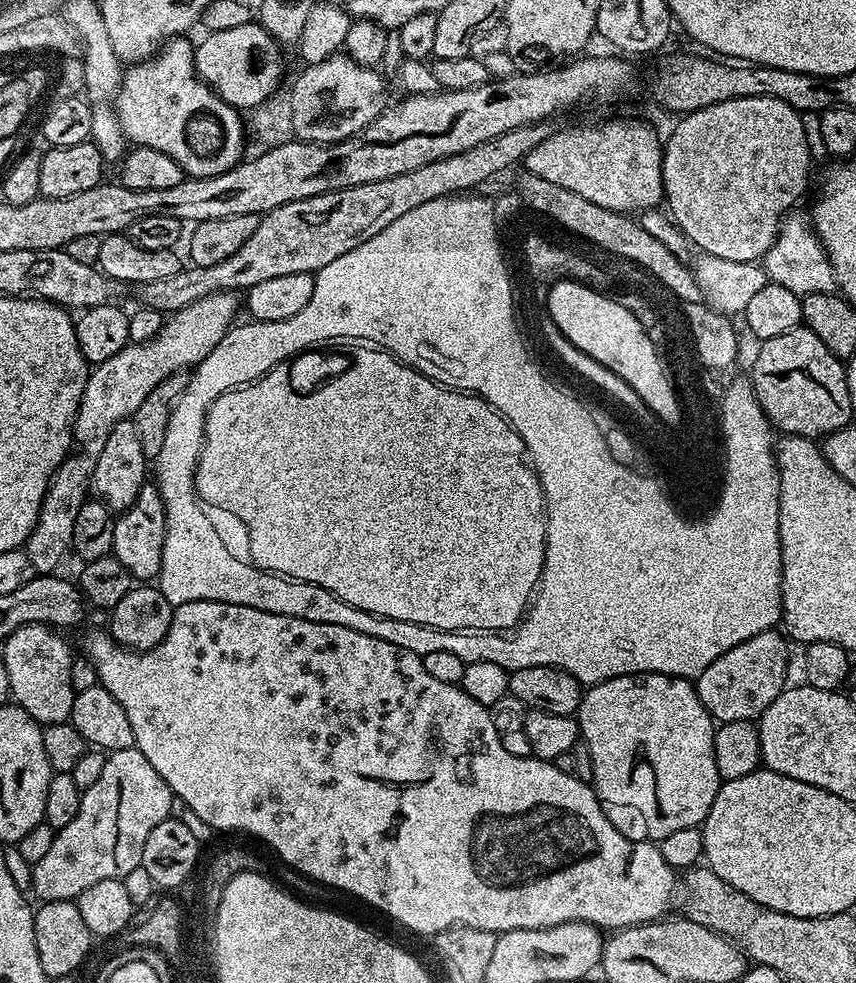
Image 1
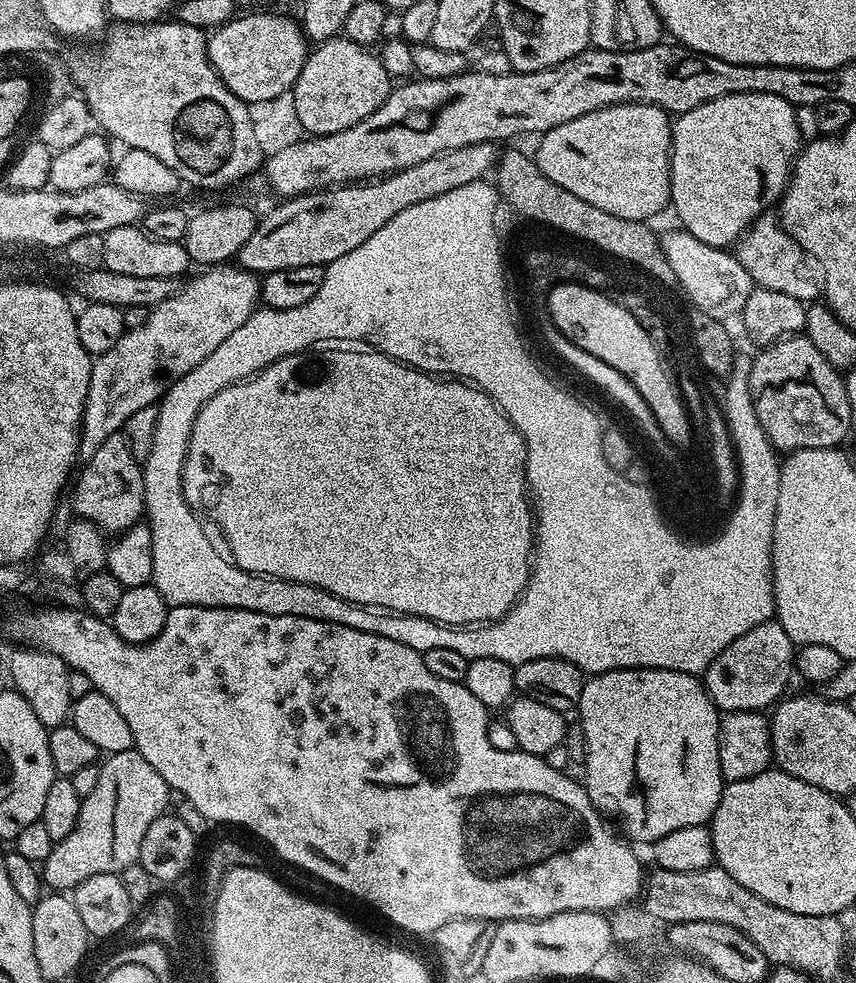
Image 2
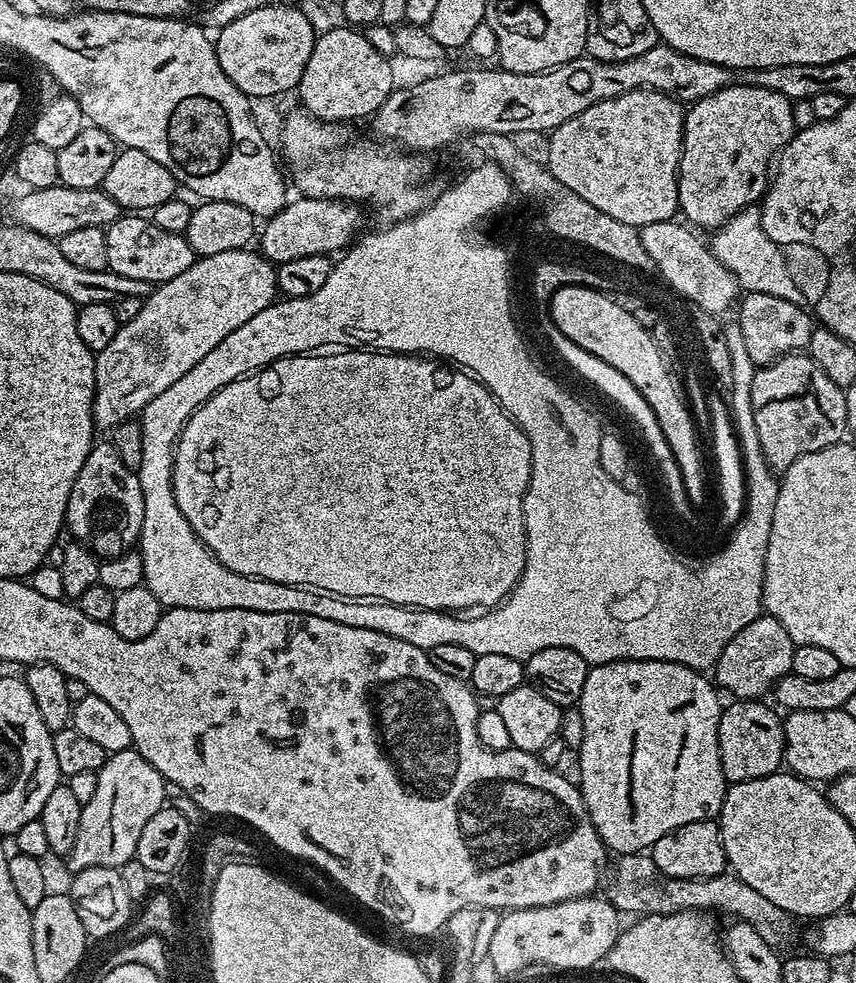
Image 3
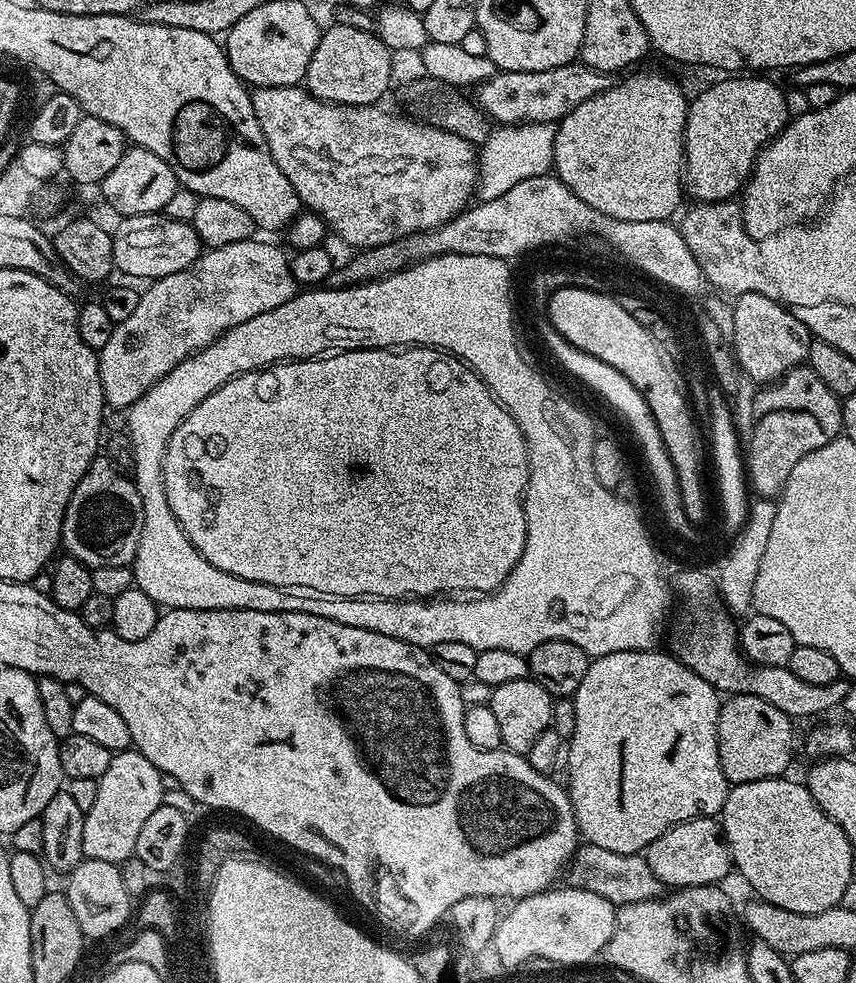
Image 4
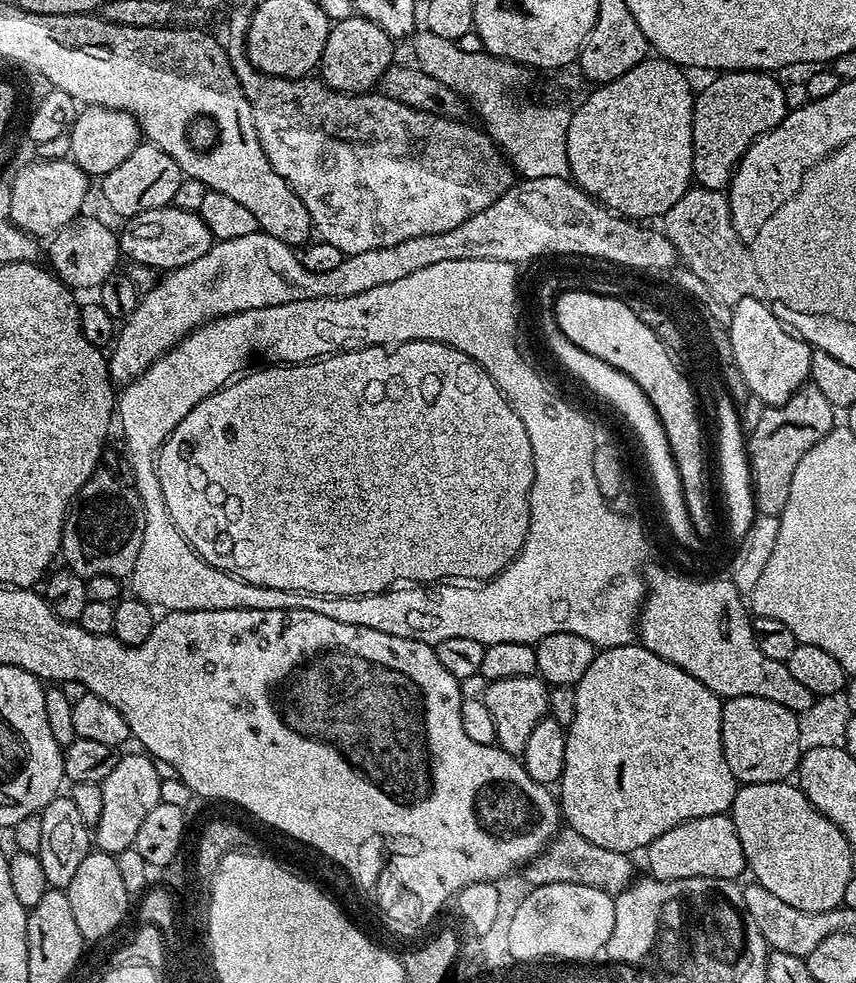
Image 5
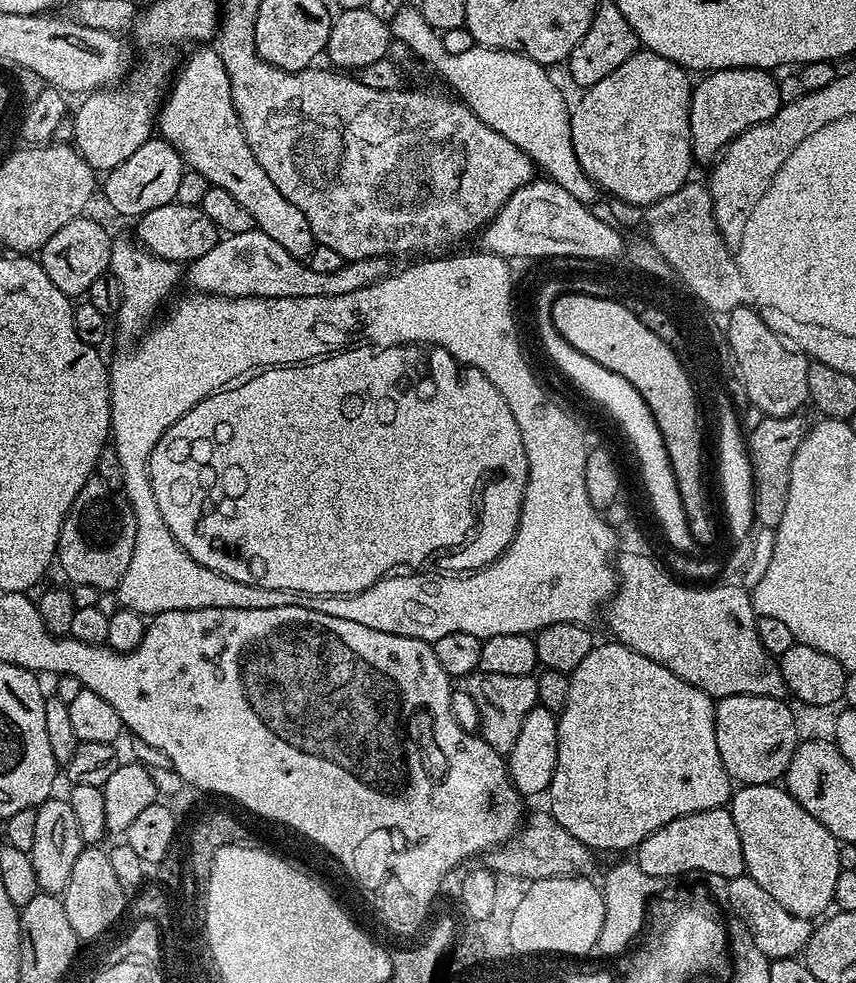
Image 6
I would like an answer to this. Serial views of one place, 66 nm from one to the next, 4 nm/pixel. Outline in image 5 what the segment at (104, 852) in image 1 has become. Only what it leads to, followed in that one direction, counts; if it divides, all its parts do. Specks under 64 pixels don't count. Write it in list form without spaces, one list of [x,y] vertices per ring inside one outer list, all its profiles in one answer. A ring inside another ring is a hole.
[[[147,755],[124,756],[117,759],[114,770],[110,770],[110,778],[100,785],[102,790],[102,806],[100,817],[94,825],[94,844],[101,852],[117,853],[133,847],[136,835],[142,826],[146,814],[154,810],[160,802],[161,769]]]

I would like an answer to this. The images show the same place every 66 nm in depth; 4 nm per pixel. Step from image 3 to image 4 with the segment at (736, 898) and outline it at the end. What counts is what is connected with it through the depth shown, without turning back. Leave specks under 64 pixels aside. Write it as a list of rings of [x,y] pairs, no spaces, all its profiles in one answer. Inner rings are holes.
[[[593,844],[577,847],[576,855],[572,857],[566,869],[567,875],[567,883],[571,887],[590,890],[617,906],[655,900],[666,888],[654,874],[654,870],[650,870],[643,855],[614,854],[614,850],[602,850],[602,846]]]

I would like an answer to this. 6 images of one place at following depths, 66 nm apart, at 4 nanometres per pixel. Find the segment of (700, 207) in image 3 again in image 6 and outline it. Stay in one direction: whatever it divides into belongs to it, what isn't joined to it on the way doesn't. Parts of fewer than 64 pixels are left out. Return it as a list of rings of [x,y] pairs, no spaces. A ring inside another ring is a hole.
[[[723,68],[707,73],[695,81],[692,89],[690,138],[693,157],[697,161],[715,161],[730,141],[755,124],[773,120],[781,106],[778,80],[771,71],[763,68]]]

